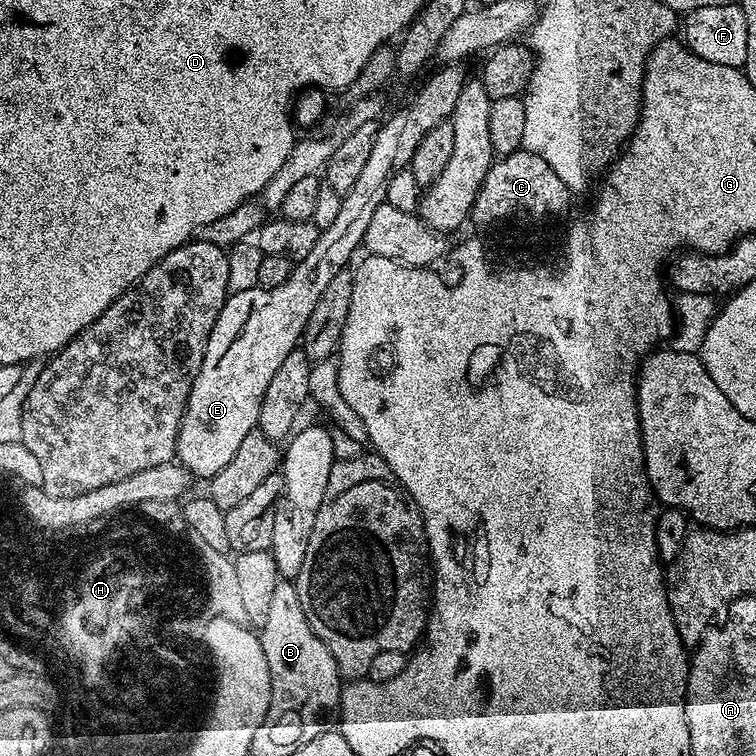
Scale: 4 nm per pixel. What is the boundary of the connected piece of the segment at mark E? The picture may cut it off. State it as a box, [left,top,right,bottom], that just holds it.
[176,63,466,478]

